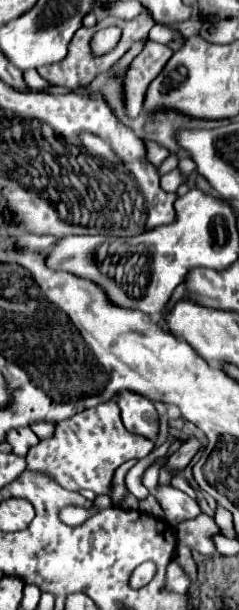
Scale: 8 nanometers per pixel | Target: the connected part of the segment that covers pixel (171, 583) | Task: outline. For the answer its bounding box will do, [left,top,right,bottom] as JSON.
[166,561,190,593]

